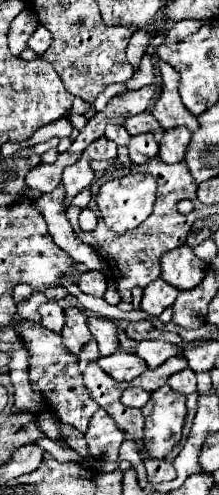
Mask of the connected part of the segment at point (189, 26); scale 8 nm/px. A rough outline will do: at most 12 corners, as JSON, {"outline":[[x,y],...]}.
{"outline":[[179,21],[163,31],[167,39],[183,40],[195,33],[203,23]]}

